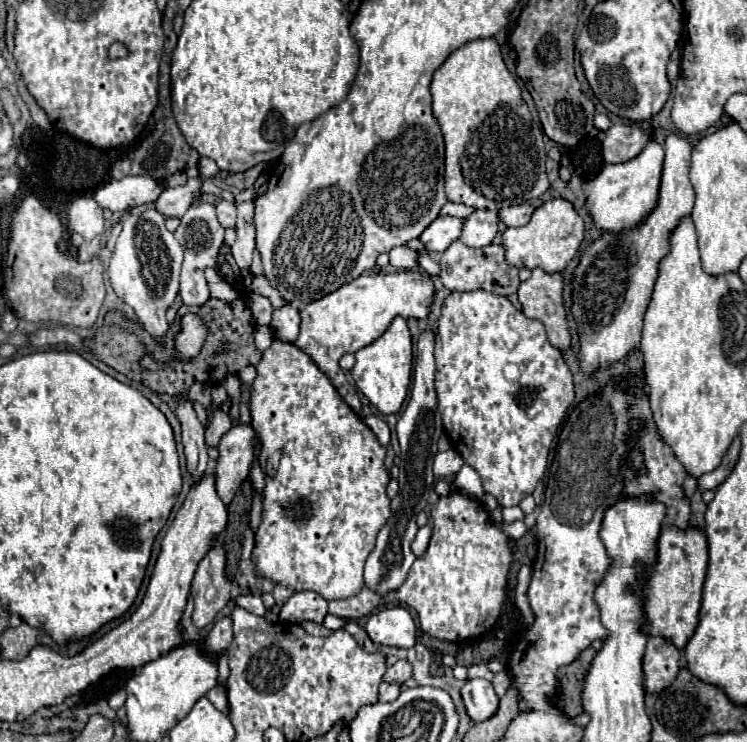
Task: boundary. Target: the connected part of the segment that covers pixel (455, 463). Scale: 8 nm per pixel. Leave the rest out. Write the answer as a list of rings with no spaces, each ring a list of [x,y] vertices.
[[[454,449],[440,451],[440,453],[434,457],[434,471],[436,471],[436,477],[438,477],[438,479],[456,475],[462,465],[464,465],[464,459],[462,459],[462,455],[460,455],[458,451],[454,451]]]

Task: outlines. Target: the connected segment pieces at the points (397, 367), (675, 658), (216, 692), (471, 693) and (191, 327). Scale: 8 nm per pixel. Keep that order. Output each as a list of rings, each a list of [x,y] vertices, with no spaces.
[[[396,317],[386,333],[378,337],[374,343],[362,347],[356,353],[356,365],[352,369],[352,379],[356,387],[370,399],[370,403],[380,413],[398,413],[410,387],[410,375],[412,375],[412,341],[410,341],[410,329],[406,325],[406,319]]]
[[[650,637],[644,653],[644,687],[648,693],[660,693],[676,679],[680,671],[680,649],[666,637]]]
[[[222,685],[212,687],[212,689],[208,691],[208,695],[206,695],[206,697],[210,699],[210,703],[212,703],[218,711],[228,713],[228,697],[226,697],[226,691],[224,691],[224,687],[222,687]]]
[[[468,679],[466,685],[460,689],[462,699],[466,703],[468,715],[474,721],[486,721],[496,713],[496,707],[500,703],[494,687],[486,679]]]
[[[196,315],[182,317],[182,331],[176,337],[178,359],[190,359],[200,353],[200,347],[206,337],[206,327]]]

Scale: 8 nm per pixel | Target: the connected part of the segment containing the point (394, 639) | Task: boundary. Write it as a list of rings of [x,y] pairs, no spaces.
[[[388,607],[372,615],[366,623],[366,631],[376,645],[402,649],[416,645],[416,625],[412,615],[404,607]]]

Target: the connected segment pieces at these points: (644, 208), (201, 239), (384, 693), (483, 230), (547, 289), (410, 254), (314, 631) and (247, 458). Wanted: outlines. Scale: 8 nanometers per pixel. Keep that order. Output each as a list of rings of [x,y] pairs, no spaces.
[[[650,141],[640,155],[626,163],[604,165],[604,169],[584,185],[586,209],[592,215],[592,221],[604,233],[608,231],[624,231],[624,227],[636,227],[652,207],[656,207],[656,199],[660,193],[660,175],[664,163],[664,147],[656,141]]]
[[[204,203],[200,207],[190,207],[182,215],[180,225],[174,231],[174,237],[178,239],[178,243],[182,245],[182,249],[184,250],[184,259],[180,274],[180,297],[182,297],[184,305],[202,307],[210,299],[208,283],[204,279],[204,269],[216,265],[218,249],[220,249],[220,245],[224,241],[224,227],[220,227],[220,221],[216,219],[214,205]]]
[[[380,683],[380,693],[378,699],[380,701],[394,701],[400,695],[400,687],[396,683]]]
[[[476,209],[470,217],[464,219],[460,241],[468,247],[490,245],[498,233],[498,213],[488,209]]]
[[[534,269],[532,277],[520,283],[518,299],[526,317],[544,323],[548,341],[556,349],[566,351],[570,347],[570,333],[562,301],[562,275]]]
[[[394,247],[389,253],[389,263],[396,269],[414,269],[418,265],[418,251],[408,247]]]
[[[302,621],[300,627],[304,627],[304,631],[310,633],[310,635],[322,635],[322,637],[328,637],[328,635],[332,633],[332,631],[326,629],[324,625],[318,625],[318,623],[312,623],[312,621]]]
[[[234,425],[220,439],[216,491],[226,505],[232,501],[236,489],[240,489],[240,483],[250,479],[256,439],[252,425]]]

